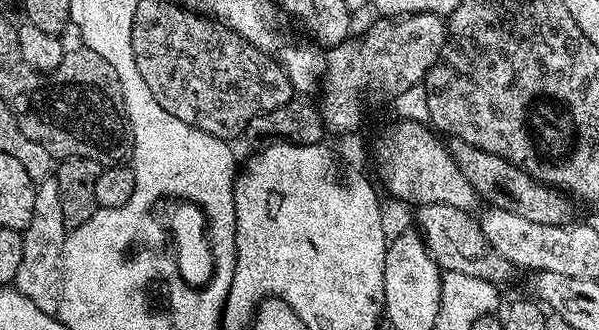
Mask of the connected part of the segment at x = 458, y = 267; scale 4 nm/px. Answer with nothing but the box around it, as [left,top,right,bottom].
[417,203,513,285]

